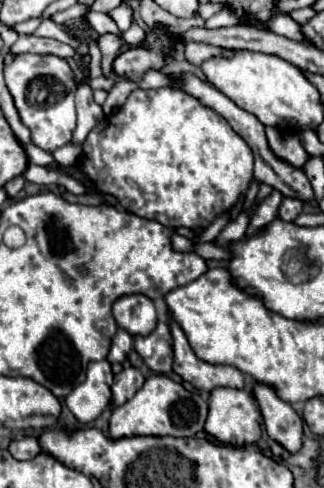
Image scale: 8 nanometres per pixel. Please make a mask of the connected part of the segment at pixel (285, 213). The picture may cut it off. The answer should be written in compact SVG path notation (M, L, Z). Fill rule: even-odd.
M284 198L278 208L278 218L286 218L286 222L294 222L294 218L302 212L302 202L296 198Z

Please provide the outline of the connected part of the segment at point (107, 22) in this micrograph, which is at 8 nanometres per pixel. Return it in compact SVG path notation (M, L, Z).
M90 12L88 20L90 20L90 24L92 24L92 28L94 28L96 34L104 34L104 32L116 32L116 34L120 34L120 30L116 28L116 24L110 20L110 16L106 16L102 12Z

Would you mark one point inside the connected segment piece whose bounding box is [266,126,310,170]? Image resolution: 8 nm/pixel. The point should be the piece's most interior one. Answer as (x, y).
(285, 144)

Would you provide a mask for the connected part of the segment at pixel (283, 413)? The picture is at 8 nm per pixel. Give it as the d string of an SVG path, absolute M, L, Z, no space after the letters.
M252 382L250 392L260 406L268 436L288 452L298 452L302 446L302 418L276 394L274 386Z

